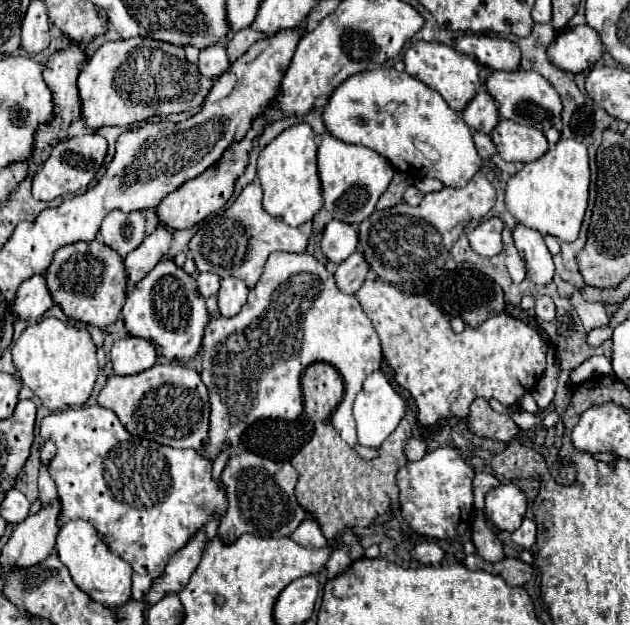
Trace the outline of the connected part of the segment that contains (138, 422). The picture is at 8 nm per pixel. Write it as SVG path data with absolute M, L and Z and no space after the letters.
M181 363L153 365L137 375L115 375L107 377L97 403L105 409L115 411L123 427L143 439L175 447L175 449L199 449L207 441L209 427L209 397L207 389L195 369Z

